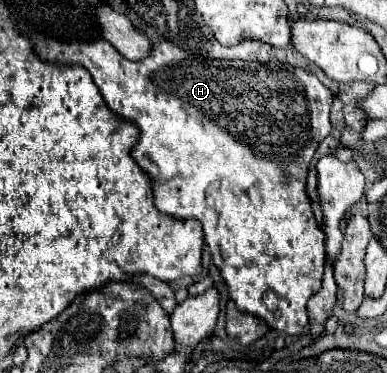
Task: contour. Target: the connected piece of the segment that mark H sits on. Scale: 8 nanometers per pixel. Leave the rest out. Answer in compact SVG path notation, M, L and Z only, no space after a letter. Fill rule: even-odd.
M19 24L17 28L21 30L21 34L25 34L31 44L35 54L39 54L41 60L51 62L51 64L81 64L85 66L107 108L115 114L119 114L121 118L125 118L127 122L135 124L139 128L139 142L135 142L131 156L137 162L137 166L149 176L151 180L151 188L153 188L153 198L155 198L155 206L159 212L165 212L173 218L197 218L203 224L203 232L205 232L205 242L211 248L213 260L217 264L217 268L221 270L221 276L225 278L227 286L229 286L229 294L235 300L239 310L245 310L249 314L257 314L257 318L265 318L265 322L269 322L271 328L287 332L287 334L303 334L305 326L309 324L309 316L307 316L307 300L319 292L321 288L321 276L323 276L323 264L325 264L325 234L323 230L317 226L315 218L313 218L313 210L311 210L311 202L305 194L305 178L307 178L307 170L311 164L311 158L319 146L319 142L329 134L331 124L329 124L329 110L331 104L335 100L335 94L323 86L313 74L305 72L303 68L293 68L289 64L283 62L245 62L245 60L209 60L209 58L195 58L191 54L187 54L185 50L177 48L173 42L163 40L159 44L153 46L149 58L131 62L127 58L123 58L113 46L109 46L107 40L95 40L95 42L59 42L55 38L49 36L39 36L35 30L23 30ZM239 116L251 116L257 122L253 122L253 126L257 126L263 118L267 120L275 120L279 122L289 122L289 126L297 124L297 130L231 130L231 118L239 118Z

